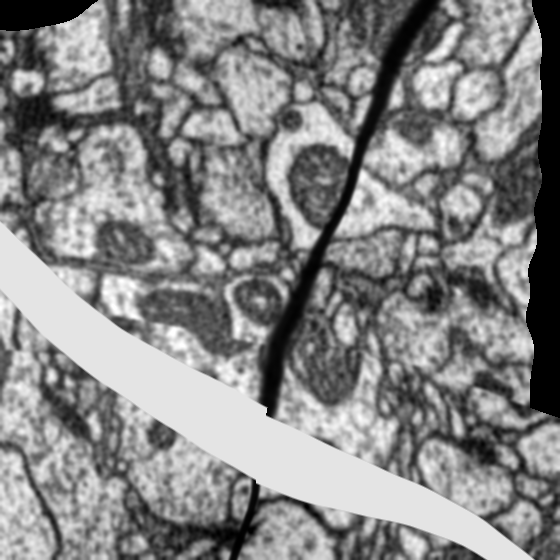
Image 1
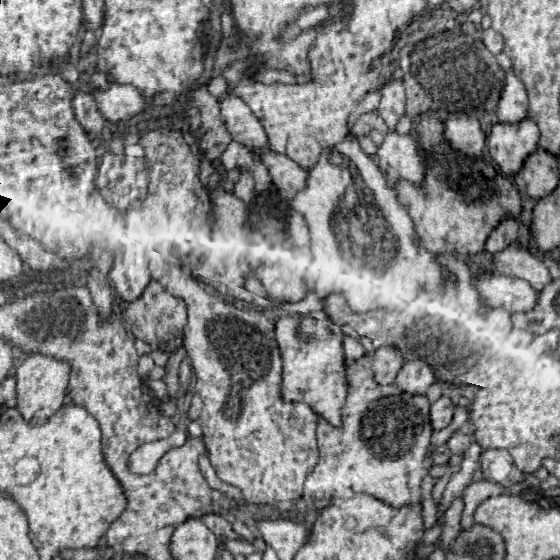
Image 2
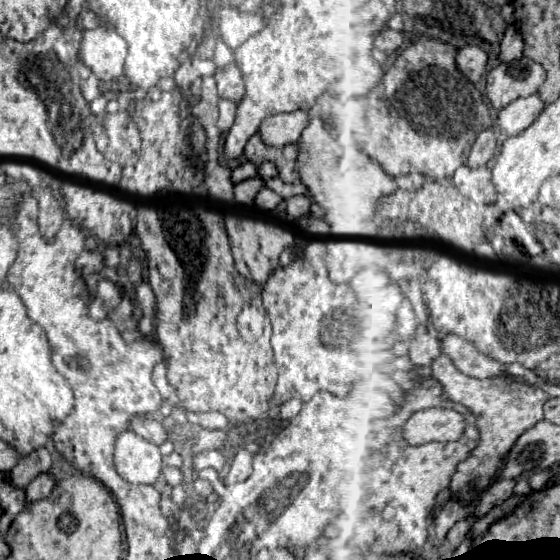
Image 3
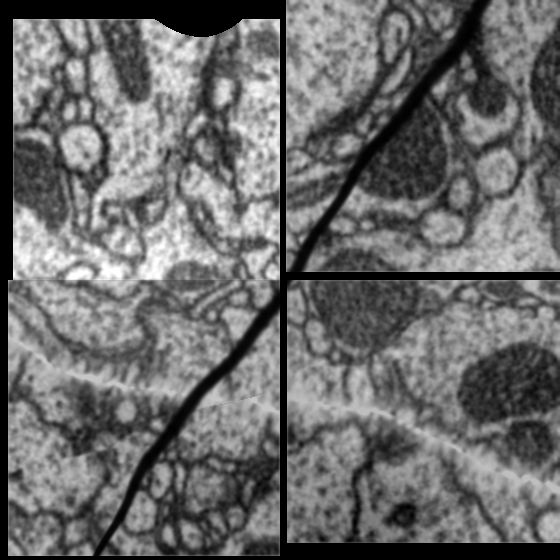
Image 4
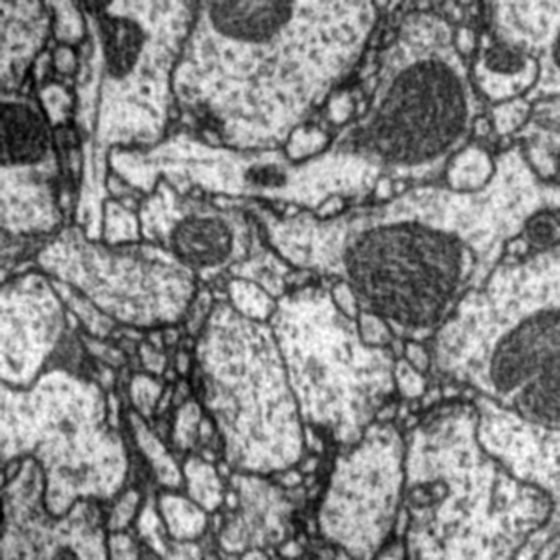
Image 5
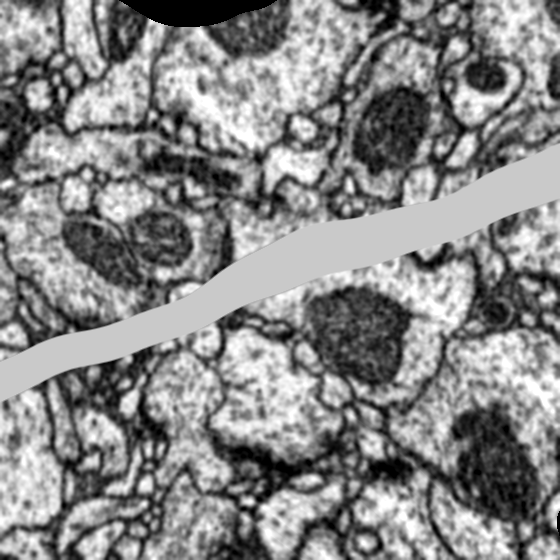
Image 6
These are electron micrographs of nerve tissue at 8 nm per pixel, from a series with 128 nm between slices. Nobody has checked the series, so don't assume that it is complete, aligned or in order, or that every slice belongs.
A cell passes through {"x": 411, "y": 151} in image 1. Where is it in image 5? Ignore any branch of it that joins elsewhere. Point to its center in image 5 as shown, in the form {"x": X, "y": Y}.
{"x": 421, "y": 116}

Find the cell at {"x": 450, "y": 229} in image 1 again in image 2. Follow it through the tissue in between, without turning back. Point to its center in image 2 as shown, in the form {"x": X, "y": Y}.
{"x": 517, "y": 263}

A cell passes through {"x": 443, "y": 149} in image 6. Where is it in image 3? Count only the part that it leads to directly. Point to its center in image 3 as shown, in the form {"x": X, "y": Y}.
{"x": 482, "y": 152}

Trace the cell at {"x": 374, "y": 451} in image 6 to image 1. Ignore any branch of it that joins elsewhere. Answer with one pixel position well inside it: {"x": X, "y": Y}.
{"x": 345, "y": 327}

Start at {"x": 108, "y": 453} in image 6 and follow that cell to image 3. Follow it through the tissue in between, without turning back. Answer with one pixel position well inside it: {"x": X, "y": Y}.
{"x": 105, "y": 289}

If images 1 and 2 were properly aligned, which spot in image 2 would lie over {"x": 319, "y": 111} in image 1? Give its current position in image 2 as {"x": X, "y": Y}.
{"x": 361, "y": 149}

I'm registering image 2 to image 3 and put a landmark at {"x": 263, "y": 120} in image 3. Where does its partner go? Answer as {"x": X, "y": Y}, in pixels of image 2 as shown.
{"x": 275, "y": 161}

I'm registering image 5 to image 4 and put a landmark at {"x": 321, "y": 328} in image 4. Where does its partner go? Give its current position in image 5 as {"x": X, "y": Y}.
{"x": 377, "y": 316}

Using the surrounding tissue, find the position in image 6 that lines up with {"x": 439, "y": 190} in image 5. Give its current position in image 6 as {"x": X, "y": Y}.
{"x": 413, "y": 262}

